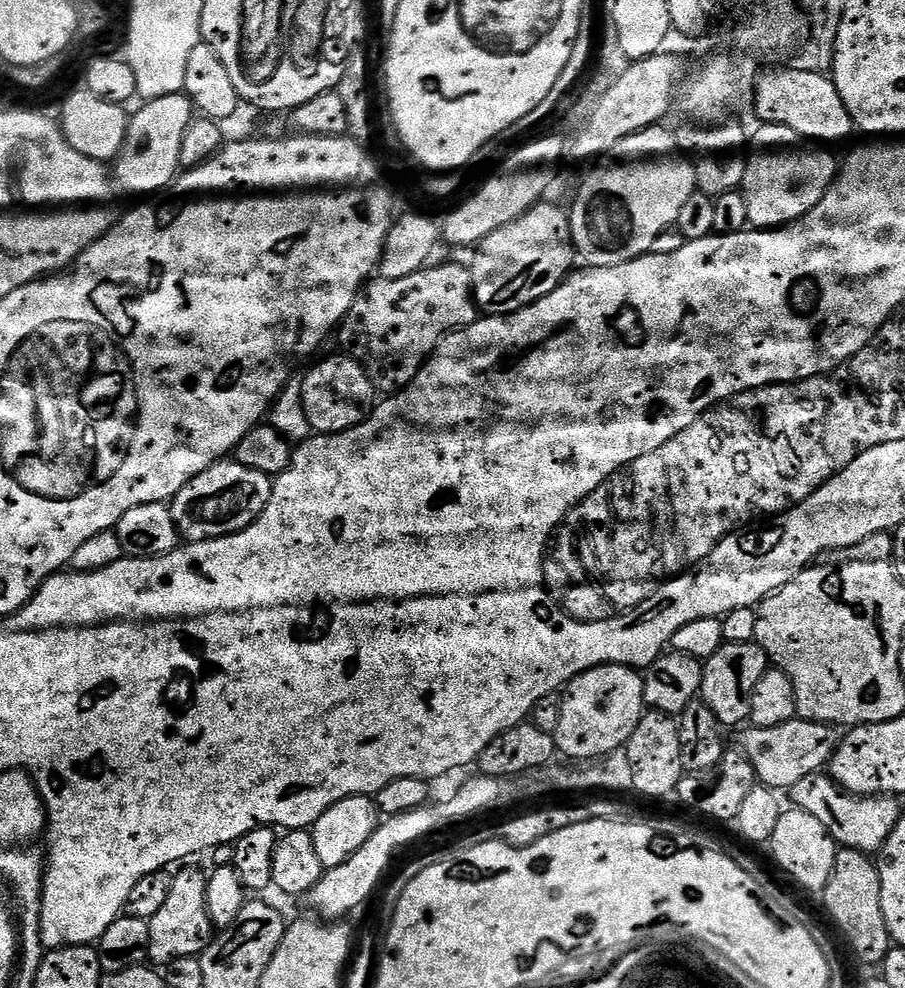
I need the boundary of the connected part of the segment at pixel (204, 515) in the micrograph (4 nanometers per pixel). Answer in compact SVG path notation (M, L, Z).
M232 458L211 464L172 497L170 507L176 528L188 542L213 540L242 532L266 510L272 497L273 483L273 477L237 464Z

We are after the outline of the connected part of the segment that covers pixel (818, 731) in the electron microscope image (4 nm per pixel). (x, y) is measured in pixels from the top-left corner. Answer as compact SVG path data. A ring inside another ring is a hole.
M799 718L782 726L748 726L744 730L738 744L739 751L744 752L750 766L754 766L757 781L773 790L790 790L794 782L806 778L806 774L821 771L831 761L842 739L841 729L835 724L819 724Z

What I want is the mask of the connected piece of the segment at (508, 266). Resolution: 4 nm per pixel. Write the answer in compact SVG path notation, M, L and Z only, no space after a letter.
M541 202L528 212L523 212L514 222L494 230L475 249L476 261L471 261L472 289L476 295L477 309L484 316L509 316L511 312L522 310L531 304L537 304L543 296L549 294L567 280L573 271L572 263L578 260L576 245L572 242L572 221L569 213L556 204Z

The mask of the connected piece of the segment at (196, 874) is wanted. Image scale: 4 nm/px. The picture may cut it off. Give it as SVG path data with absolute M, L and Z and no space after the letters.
M184 866L172 877L170 898L166 898L166 906L158 910L148 921L150 926L150 946L148 960L156 966L167 966L179 956L199 956L208 949L214 939L212 919L206 906L206 888L208 876L200 873L196 868Z

